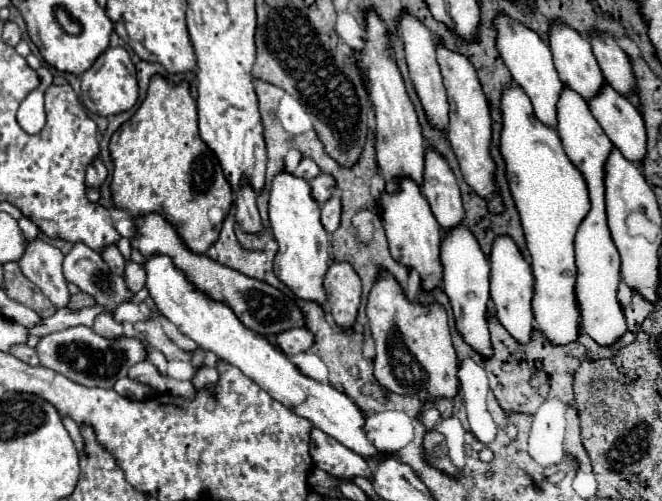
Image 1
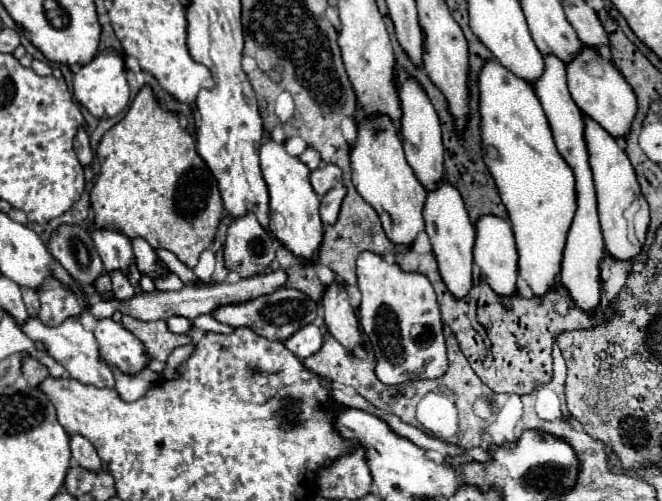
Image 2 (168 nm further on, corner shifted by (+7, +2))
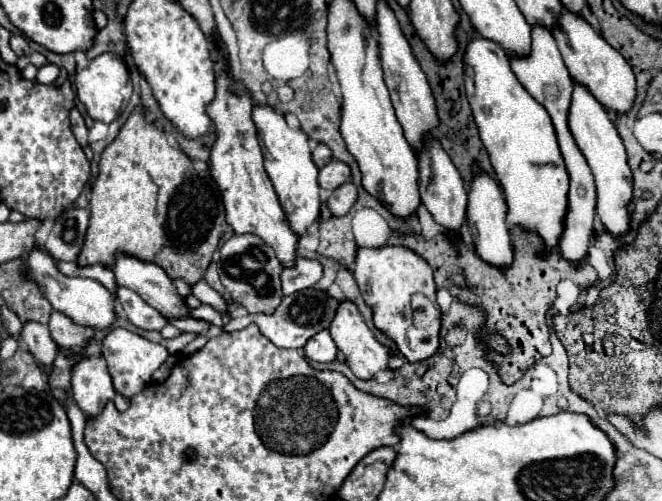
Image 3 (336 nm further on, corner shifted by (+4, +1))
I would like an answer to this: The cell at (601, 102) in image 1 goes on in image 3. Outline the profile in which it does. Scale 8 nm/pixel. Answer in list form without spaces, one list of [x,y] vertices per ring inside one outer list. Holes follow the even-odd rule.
[[[568,9],[560,13],[560,19],[556,19],[552,33],[572,79],[586,85],[592,95],[614,113],[628,113],[636,97],[636,79],[626,59],[612,45],[608,45],[608,41],[598,31],[594,31],[582,15]]]

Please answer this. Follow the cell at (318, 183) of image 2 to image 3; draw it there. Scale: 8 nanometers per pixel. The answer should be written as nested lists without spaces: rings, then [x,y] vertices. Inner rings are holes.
[[[330,161],[326,167],[320,169],[320,175],[318,175],[320,187],[328,189],[328,191],[332,191],[348,181],[350,181],[350,167],[340,161]]]

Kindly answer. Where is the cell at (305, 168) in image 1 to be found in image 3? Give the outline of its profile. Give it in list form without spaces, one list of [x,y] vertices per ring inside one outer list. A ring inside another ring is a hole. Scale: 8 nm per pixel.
[[[320,143],[320,145],[312,151],[312,159],[314,159],[316,167],[324,167],[324,165],[332,159],[332,151],[330,151],[330,147],[324,145],[324,143]]]

